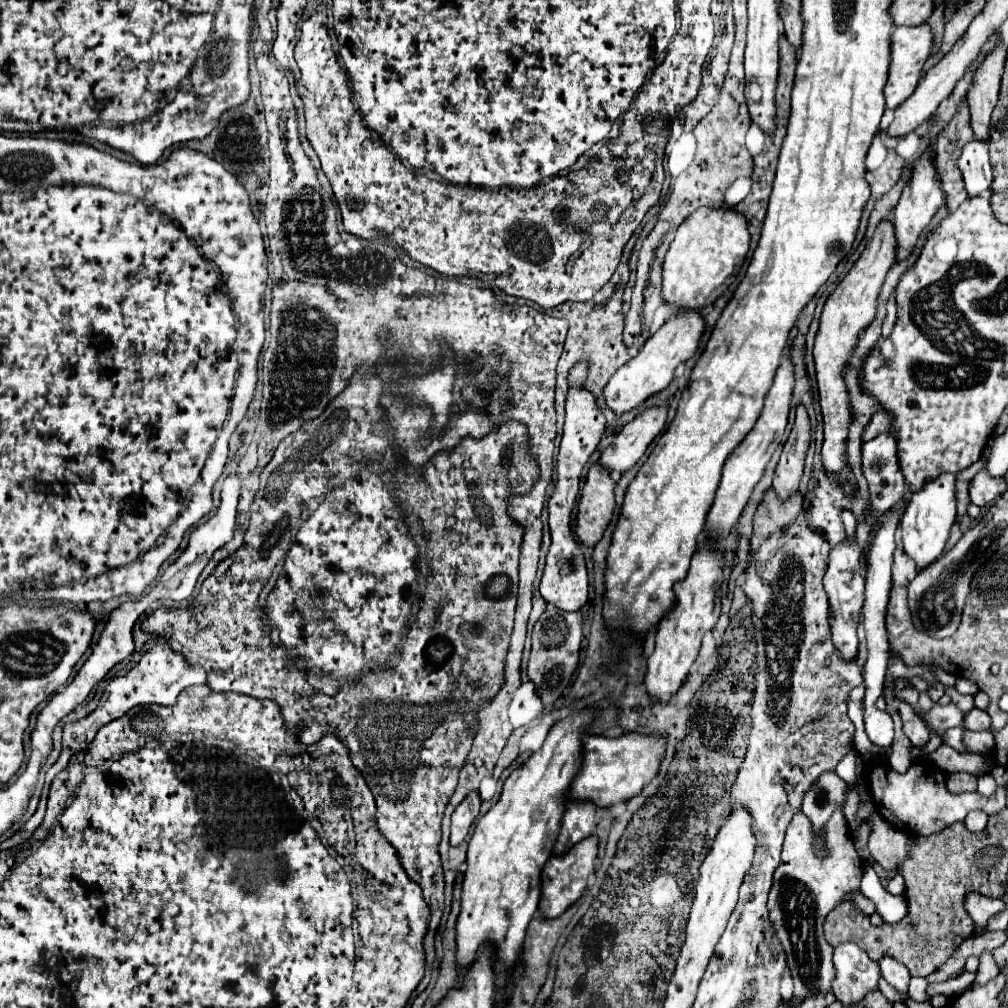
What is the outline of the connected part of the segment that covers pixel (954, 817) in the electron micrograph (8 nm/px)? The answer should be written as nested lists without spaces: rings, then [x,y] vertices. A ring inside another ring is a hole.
[[[879,757],[873,759],[865,769],[865,779],[869,781],[869,789],[873,795],[873,803],[883,819],[889,823],[895,823],[895,827],[911,833],[911,835],[933,835],[937,831],[943,831],[945,827],[953,825],[955,821],[963,821],[969,811],[985,811],[987,815],[999,813],[1005,809],[1005,793],[1007,787],[999,787],[995,795],[983,797],[975,793],[961,793],[951,795],[945,787],[945,773],[931,765],[931,761],[917,761],[909,767],[905,775],[899,775],[891,767],[887,767],[887,759]]]

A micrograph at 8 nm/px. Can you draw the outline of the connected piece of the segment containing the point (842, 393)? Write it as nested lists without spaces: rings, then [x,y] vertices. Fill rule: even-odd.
[[[883,219],[869,245],[857,259],[857,263],[851,267],[847,277],[837,285],[837,289],[829,295],[821,319],[819,319],[819,331],[815,337],[815,347],[813,347],[813,357],[815,357],[815,373],[817,373],[817,385],[819,385],[819,403],[821,403],[821,413],[823,413],[823,449],[821,449],[821,461],[829,473],[837,473],[839,479],[845,485],[845,491],[851,493],[851,477],[853,473],[845,465],[845,439],[849,431],[849,421],[851,421],[851,409],[849,409],[849,395],[845,389],[845,381],[841,377],[841,369],[851,355],[851,351],[857,345],[859,333],[873,321],[875,309],[877,309],[877,295],[883,285],[883,279],[889,271],[889,267],[895,263],[895,249],[897,249],[897,239],[893,231],[891,219]]]

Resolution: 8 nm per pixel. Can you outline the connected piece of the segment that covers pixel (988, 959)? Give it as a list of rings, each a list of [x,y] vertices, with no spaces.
[[[985,951],[983,955],[981,955],[981,963],[979,963],[979,969],[977,969],[977,983],[987,983],[987,979],[993,979],[993,977],[997,977],[999,975],[999,967],[997,967],[997,963],[995,963],[995,959],[993,959],[993,955],[989,953],[989,951]]]

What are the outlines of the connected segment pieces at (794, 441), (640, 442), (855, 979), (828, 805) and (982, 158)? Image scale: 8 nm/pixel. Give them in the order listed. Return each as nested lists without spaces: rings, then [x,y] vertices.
[[[797,405],[795,411],[797,411],[795,425],[789,433],[789,439],[783,445],[783,453],[781,453],[781,459],[777,463],[775,477],[773,477],[773,489],[781,497],[787,497],[789,493],[799,489],[805,455],[807,455],[809,441],[811,441],[811,423],[809,423],[805,407]]]
[[[667,405],[651,407],[637,415],[635,421],[625,425],[601,453],[601,467],[609,473],[629,471],[647,451],[649,443],[663,431],[667,419]]]
[[[841,943],[833,953],[835,979],[831,983],[833,995],[843,1003],[857,1003],[877,987],[881,971],[877,961],[871,961],[855,943]]]
[[[825,773],[805,793],[801,811],[811,819],[813,827],[823,827],[823,823],[827,823],[829,815],[833,813],[833,807],[845,803],[845,791],[847,783],[839,779],[837,773]]]
[[[973,139],[965,143],[959,157],[959,169],[963,173],[963,181],[971,197],[989,193],[993,175],[991,175],[991,165],[989,165],[989,149],[985,141]]]

